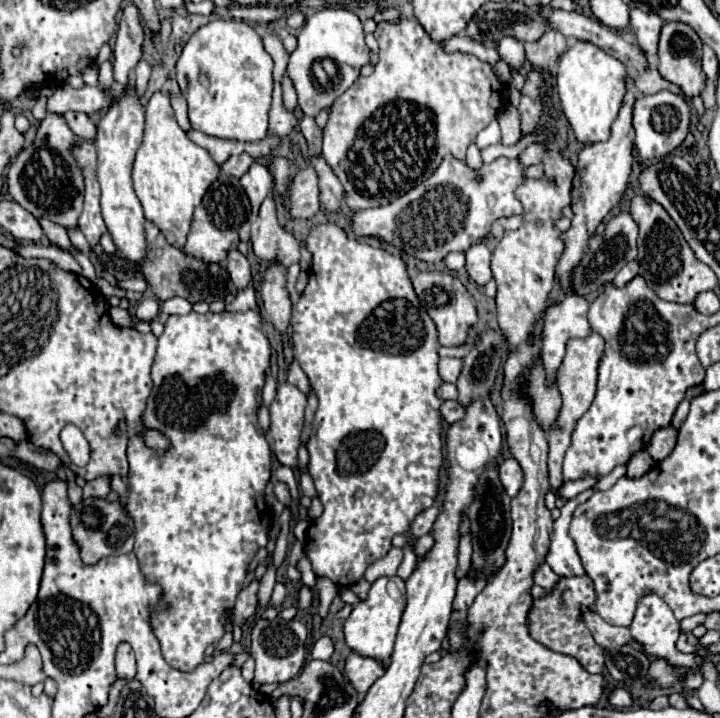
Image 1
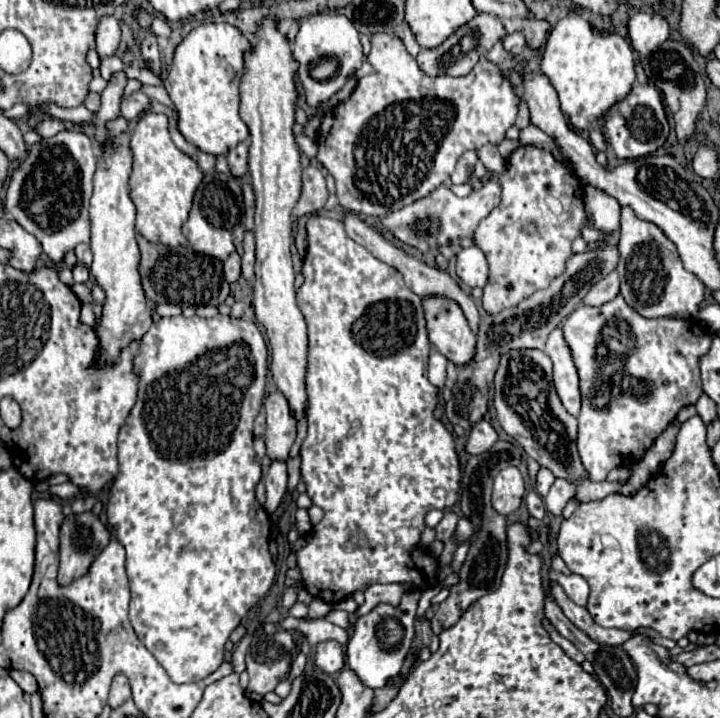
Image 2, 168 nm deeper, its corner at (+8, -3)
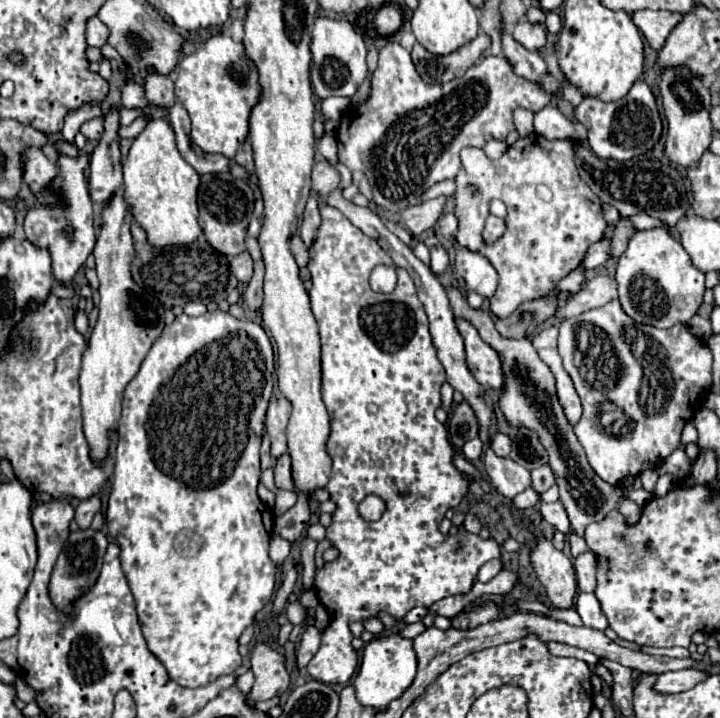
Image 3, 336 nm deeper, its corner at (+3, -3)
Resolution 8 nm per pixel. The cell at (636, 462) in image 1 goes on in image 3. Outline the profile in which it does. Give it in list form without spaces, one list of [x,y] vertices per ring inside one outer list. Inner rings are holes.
[[[448,287],[446,291],[448,291],[448,299],[452,303],[454,313],[462,319],[468,319],[478,329],[480,337],[500,353],[502,365],[504,365],[504,375],[506,375],[506,387],[500,397],[500,409],[512,427],[534,429],[536,435],[540,437],[542,445],[546,447],[546,451],[550,455],[550,467],[552,467],[552,473],[556,475],[556,483],[560,489],[560,503],[566,509],[568,519],[570,519],[570,531],[574,531],[578,537],[582,537],[584,527],[588,527],[588,523],[600,521],[612,509],[616,509],[622,489],[604,483],[588,465],[582,445],[578,443],[578,439],[574,435],[574,427],[568,423],[568,419],[562,411],[562,405],[558,403],[554,375],[552,375],[550,367],[536,355],[532,343],[528,339],[502,337],[496,331],[494,321],[490,319],[488,313],[484,313],[480,309],[472,309],[458,289]]]

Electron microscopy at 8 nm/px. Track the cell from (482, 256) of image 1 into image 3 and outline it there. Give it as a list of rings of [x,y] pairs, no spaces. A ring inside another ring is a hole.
[[[456,247],[456,273],[466,281],[466,287],[482,297],[492,297],[498,287],[496,269],[480,253]]]

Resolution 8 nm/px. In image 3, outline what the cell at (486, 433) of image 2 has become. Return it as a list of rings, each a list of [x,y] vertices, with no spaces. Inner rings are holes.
[[[496,433],[496,435],[492,437],[492,449],[494,449],[496,455],[500,455],[500,457],[508,457],[508,455],[510,455],[510,445],[512,445],[512,441],[510,441],[510,437],[504,435],[504,433]]]

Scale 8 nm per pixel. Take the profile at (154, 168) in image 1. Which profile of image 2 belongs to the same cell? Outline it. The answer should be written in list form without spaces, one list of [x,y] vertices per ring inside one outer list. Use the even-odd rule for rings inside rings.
[[[147,111],[139,117],[139,123],[131,135],[133,173],[129,177],[129,191],[131,201],[137,207],[137,233],[141,233],[151,243],[179,247],[185,245],[181,225],[189,215],[195,189],[203,179],[203,171],[189,155],[175,147],[167,127],[167,115],[163,113]]]

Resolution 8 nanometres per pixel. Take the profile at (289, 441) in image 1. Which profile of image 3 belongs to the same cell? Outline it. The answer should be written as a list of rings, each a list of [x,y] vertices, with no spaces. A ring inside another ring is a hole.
[[[274,395],[270,399],[270,407],[266,411],[266,431],[270,437],[270,455],[280,457],[282,453],[288,451],[286,447],[286,425],[290,419],[292,405],[288,403],[286,397]]]

